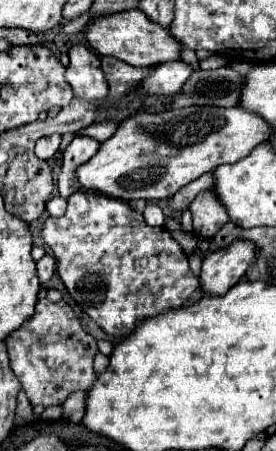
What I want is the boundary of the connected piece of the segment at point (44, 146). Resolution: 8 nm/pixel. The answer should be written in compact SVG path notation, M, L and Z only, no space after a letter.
M57 133L55 135L47 135L47 137L43 137L43 139L37 141L35 155L39 159L51 159L57 153L59 145L61 145L61 135L57 135Z

